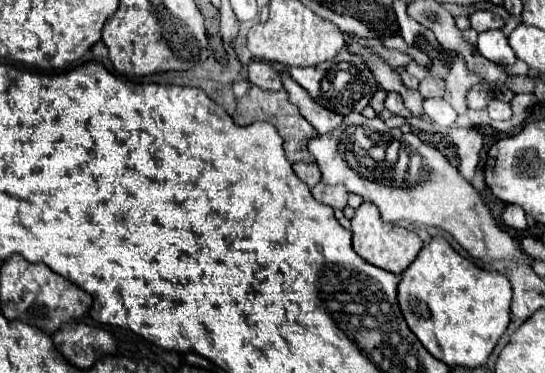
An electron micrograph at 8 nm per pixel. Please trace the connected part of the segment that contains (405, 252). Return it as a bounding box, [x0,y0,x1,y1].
[352,203,424,275]

